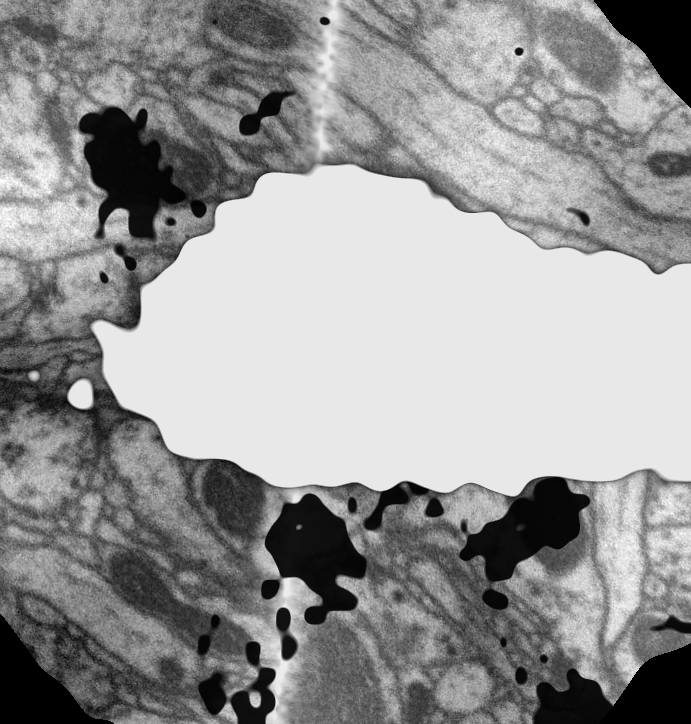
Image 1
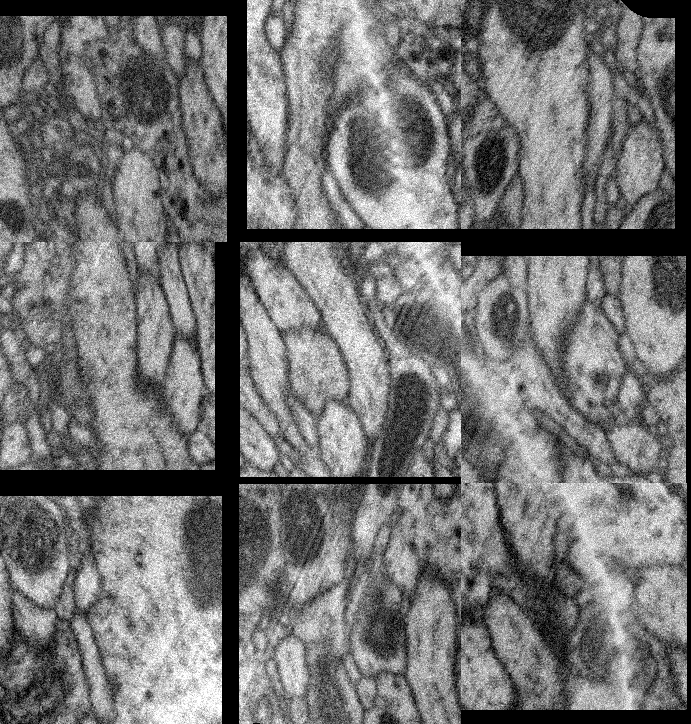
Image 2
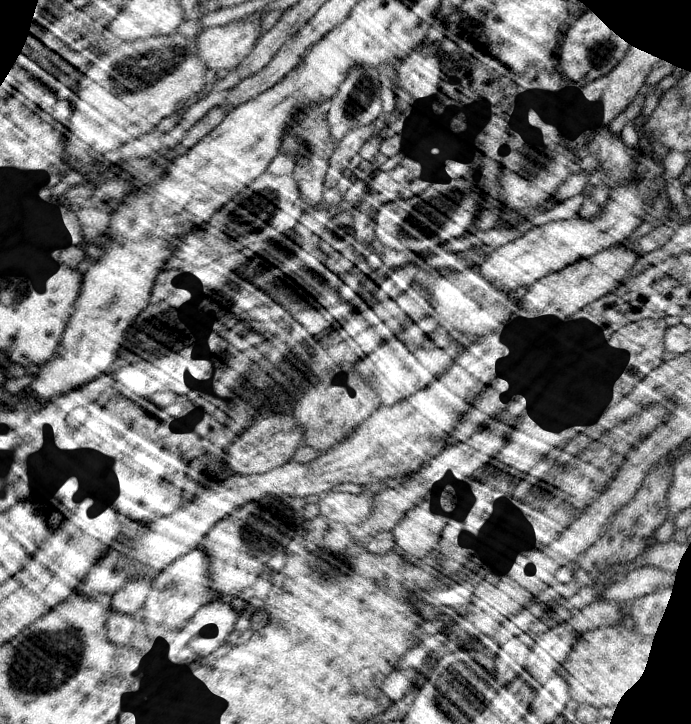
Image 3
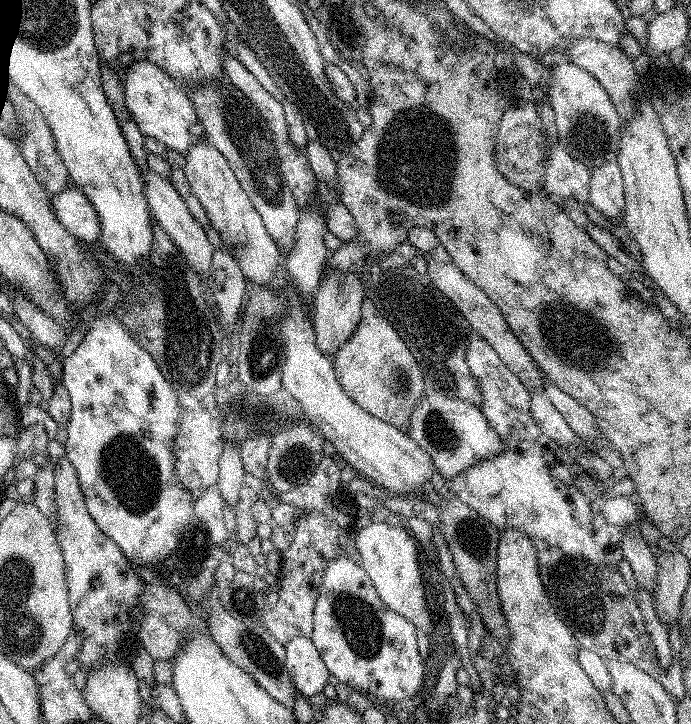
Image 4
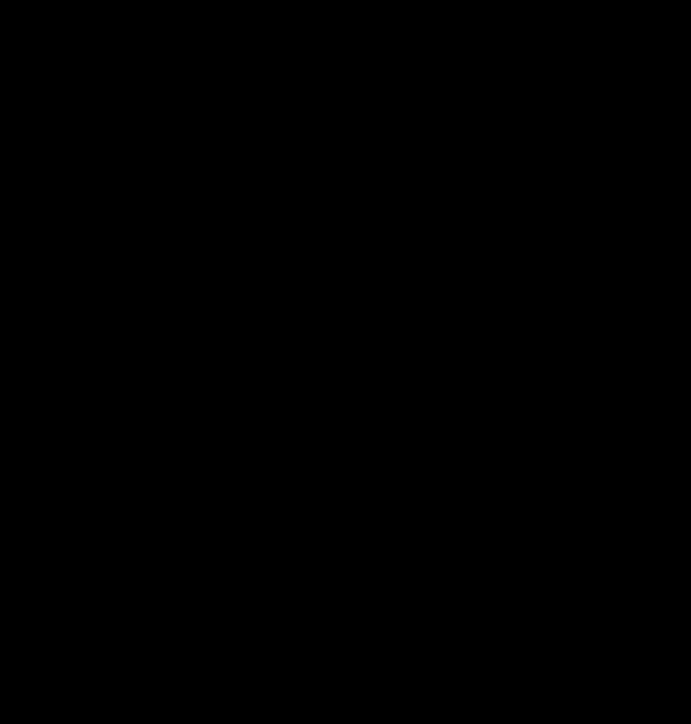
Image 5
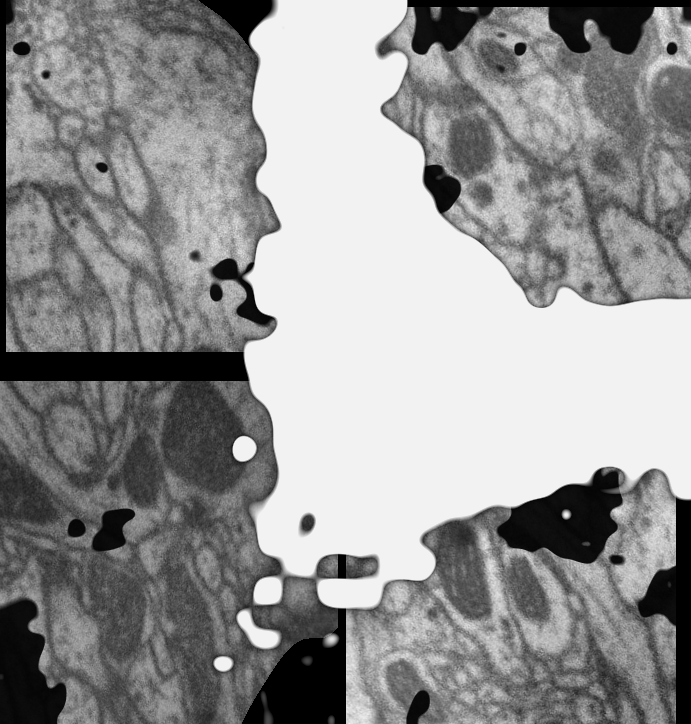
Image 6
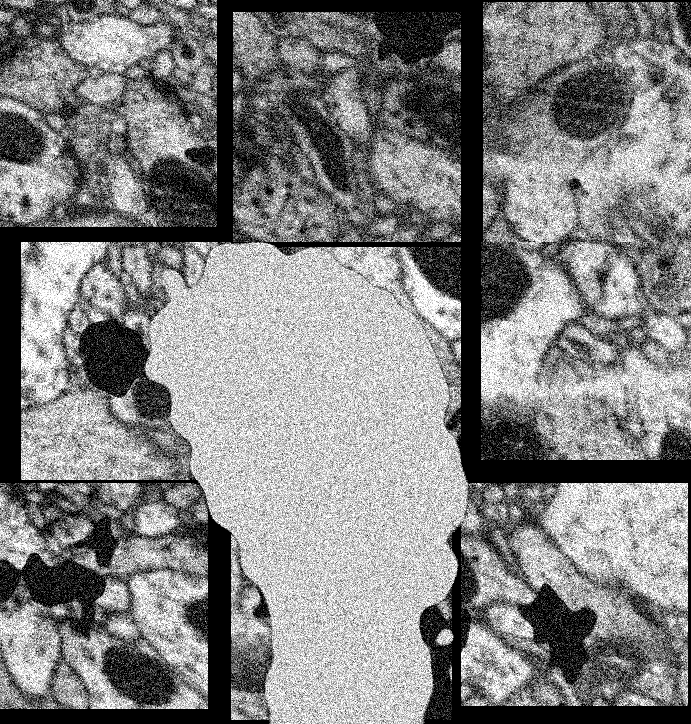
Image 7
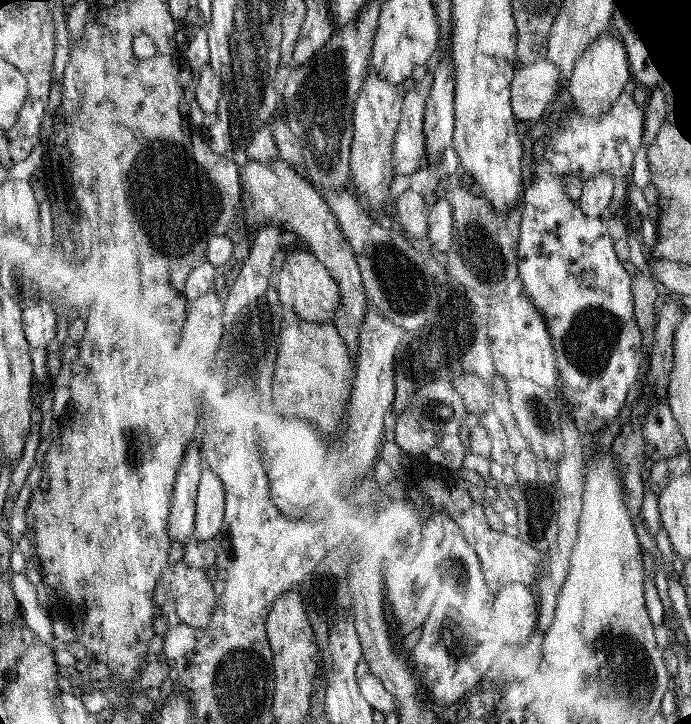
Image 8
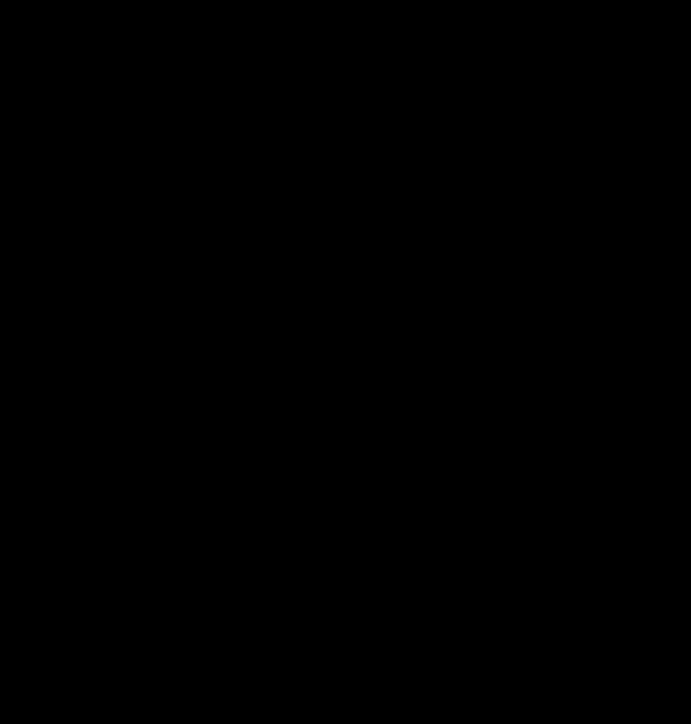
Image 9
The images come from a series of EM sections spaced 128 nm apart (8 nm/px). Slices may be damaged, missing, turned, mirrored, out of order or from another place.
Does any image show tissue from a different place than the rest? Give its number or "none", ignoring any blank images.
7

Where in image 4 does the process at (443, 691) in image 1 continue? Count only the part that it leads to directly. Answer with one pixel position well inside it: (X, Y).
(308, 675)

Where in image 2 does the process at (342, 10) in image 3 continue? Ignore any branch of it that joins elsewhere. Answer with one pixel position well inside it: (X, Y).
(602, 95)

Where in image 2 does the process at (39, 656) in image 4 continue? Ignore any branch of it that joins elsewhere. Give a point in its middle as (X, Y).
(664, 292)

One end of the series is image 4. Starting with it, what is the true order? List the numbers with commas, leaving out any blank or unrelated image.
4, 8, 6, 2, 3, 1

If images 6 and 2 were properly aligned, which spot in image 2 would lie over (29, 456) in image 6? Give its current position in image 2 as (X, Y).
(377, 404)

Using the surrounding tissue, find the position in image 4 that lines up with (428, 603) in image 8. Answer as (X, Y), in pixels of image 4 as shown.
(383, 592)

